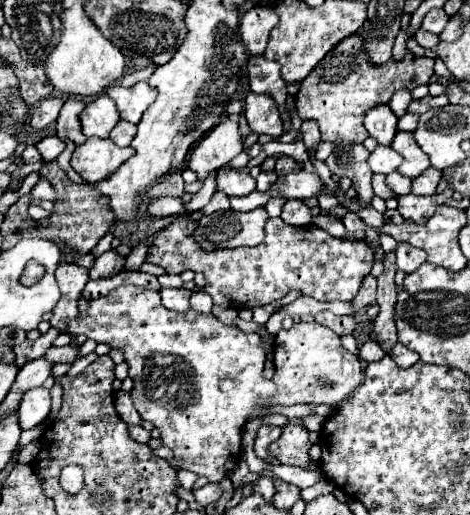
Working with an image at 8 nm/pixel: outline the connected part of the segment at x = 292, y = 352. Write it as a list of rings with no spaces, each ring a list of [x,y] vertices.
[[[301,321],[291,329],[281,329],[273,343],[273,363],[273,383],[277,385],[277,395],[273,401],[279,405],[325,403],[335,407],[347,399],[363,379],[361,359],[341,345],[335,331],[317,321]]]

